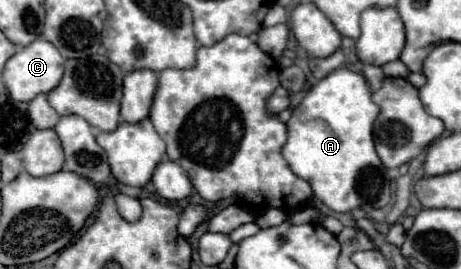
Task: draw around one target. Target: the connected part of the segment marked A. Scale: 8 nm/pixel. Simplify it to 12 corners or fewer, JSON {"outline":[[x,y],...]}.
{"outline":[[363,74],[291,112],[283,158],[335,212],[391,198]]}

